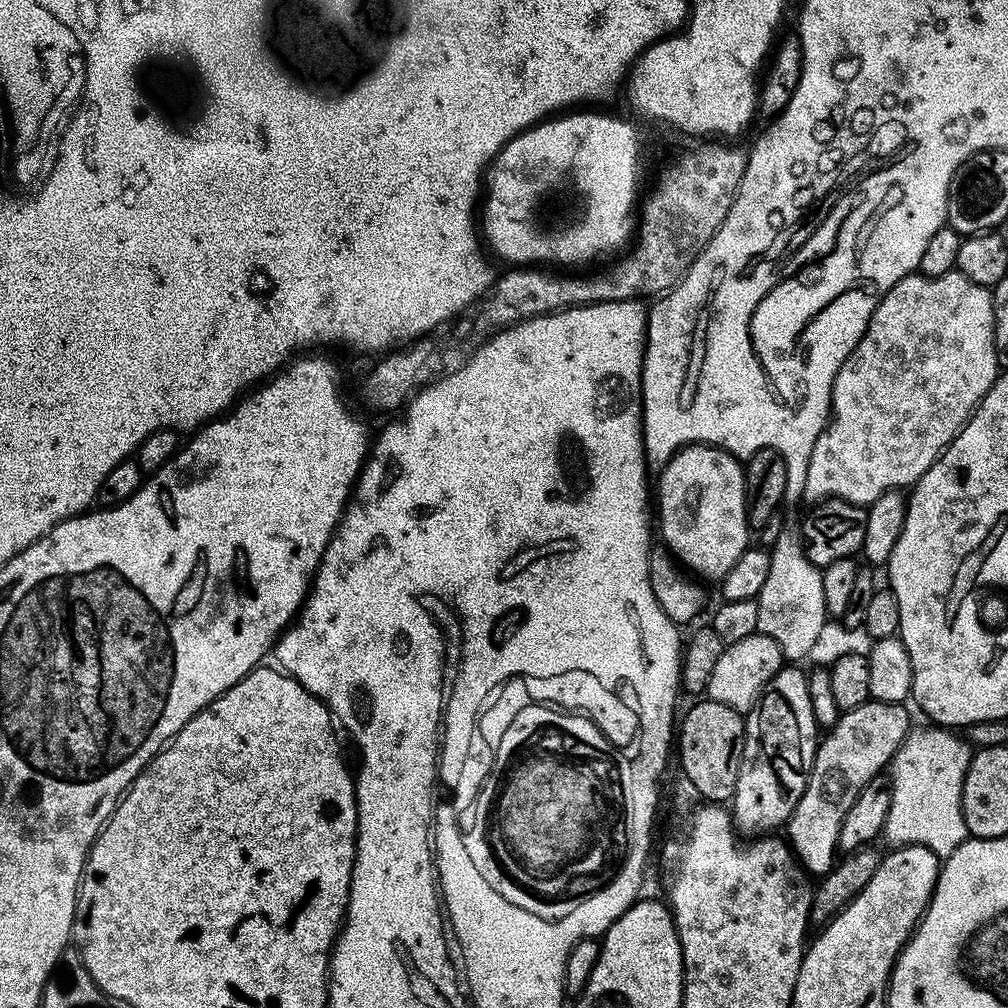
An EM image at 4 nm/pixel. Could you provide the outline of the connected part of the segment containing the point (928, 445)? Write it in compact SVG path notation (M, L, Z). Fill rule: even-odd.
M955 270L941 276L913 274L902 278L878 302L858 346L854 346L854 350L848 355L846 362L842 362L834 378L830 423L818 438L818 442L814 442L814 450L810 454L810 466L806 470L803 499L812 500L808 502L819 502L835 498L851 504L867 506L892 488L904 490L915 485L916 481L922 478L922 474L926 474L926 470L930 470L932 463L944 453L944 449L952 443L969 416L980 407L980 399L991 390L997 375L998 365L994 350L994 306L991 291L970 282L970 278Z

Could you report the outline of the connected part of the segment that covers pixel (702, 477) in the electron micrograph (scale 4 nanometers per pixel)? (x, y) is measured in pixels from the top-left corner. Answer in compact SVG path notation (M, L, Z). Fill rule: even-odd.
M689 444L673 454L661 472L664 472L660 476L660 536L664 539L661 540L663 547L689 573L705 581L719 581L750 546L744 501L744 464L726 449L716 448L713 444Z

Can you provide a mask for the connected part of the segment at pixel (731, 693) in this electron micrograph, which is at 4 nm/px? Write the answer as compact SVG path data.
M759 634L742 638L742 642L727 645L722 658L718 658L714 674L710 674L707 699L722 702L722 706L730 706L735 712L747 714L756 707L756 700L764 693L770 678L774 678L774 674L778 674L785 664L786 657L774 638Z

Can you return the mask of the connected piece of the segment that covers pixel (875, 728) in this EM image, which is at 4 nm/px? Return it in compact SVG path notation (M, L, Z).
M869 698L862 706L841 712L836 724L827 729L817 743L808 785L786 825L787 843L804 871L813 877L822 878L837 863L842 818L846 818L862 789L896 759L896 751L914 724L906 709L904 704Z

